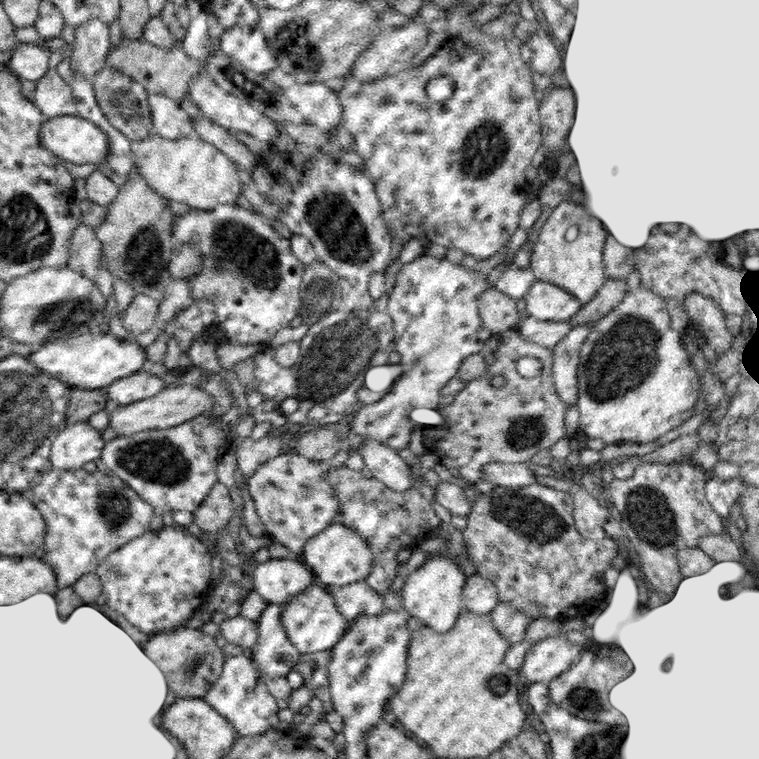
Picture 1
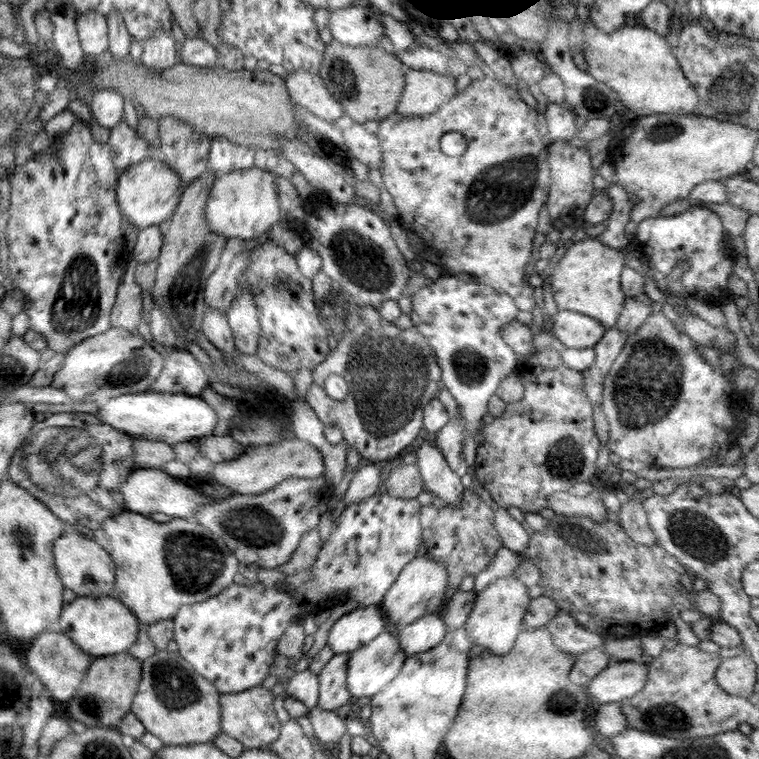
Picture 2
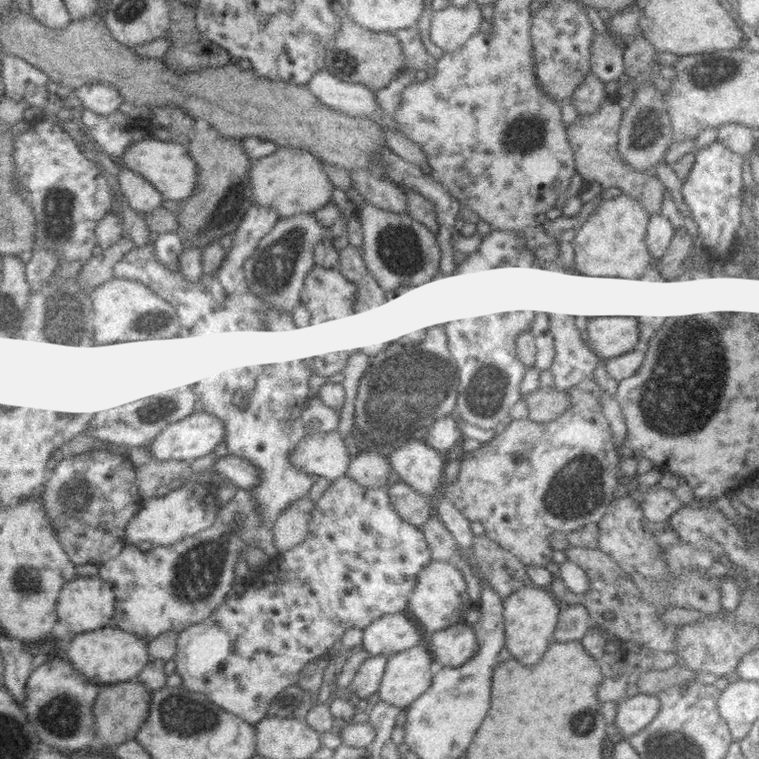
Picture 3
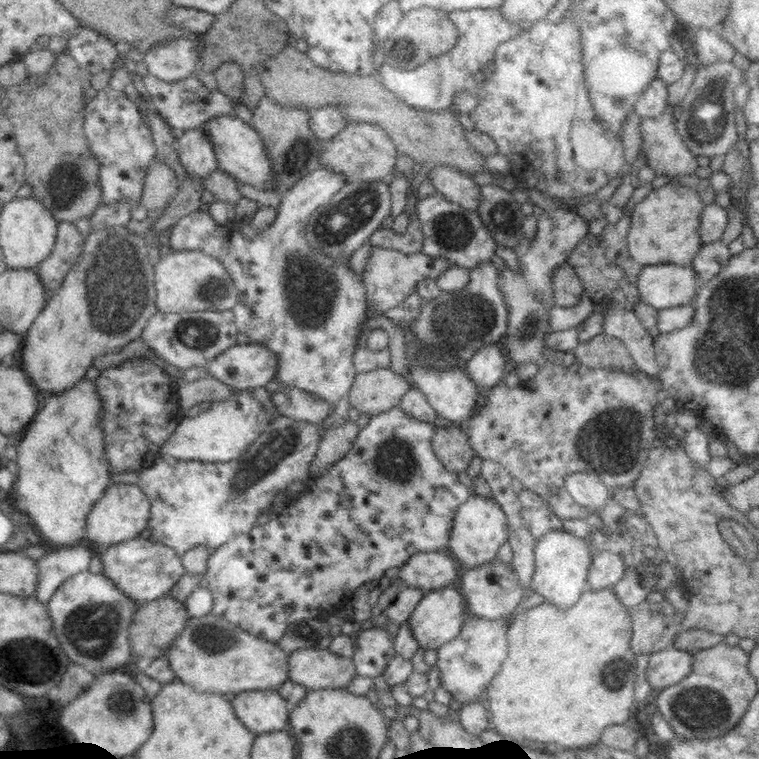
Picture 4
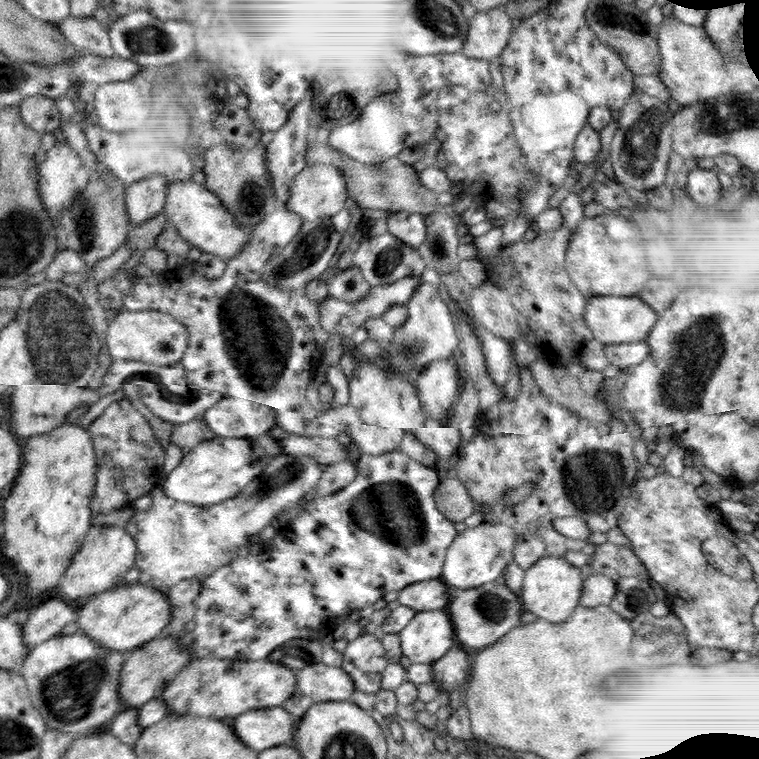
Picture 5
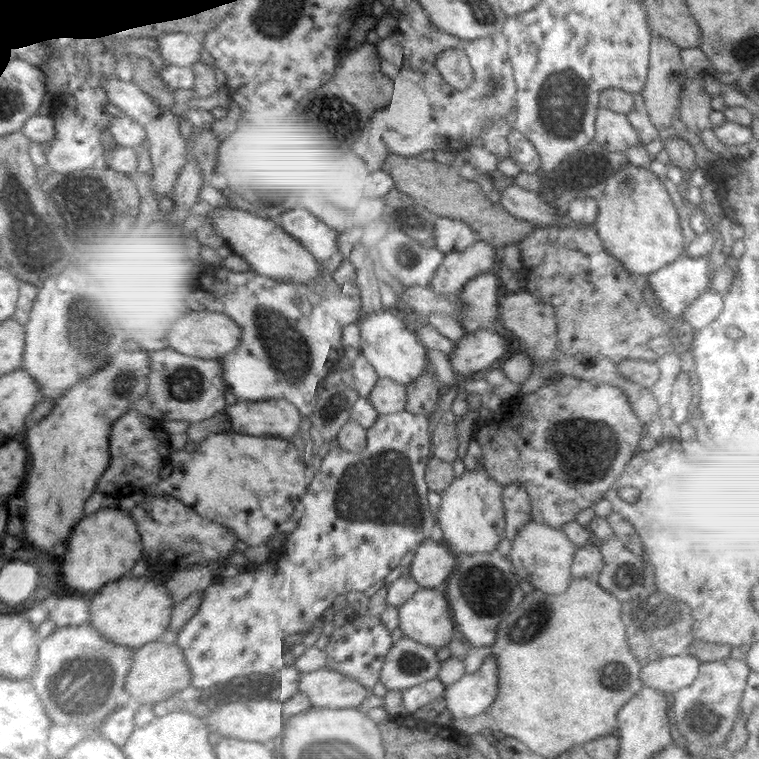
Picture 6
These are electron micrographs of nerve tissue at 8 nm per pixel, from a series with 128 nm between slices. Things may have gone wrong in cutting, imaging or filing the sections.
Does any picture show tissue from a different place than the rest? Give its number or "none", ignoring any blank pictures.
none

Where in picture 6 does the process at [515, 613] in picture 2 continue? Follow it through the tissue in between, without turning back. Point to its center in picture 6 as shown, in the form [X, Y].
[541, 556]

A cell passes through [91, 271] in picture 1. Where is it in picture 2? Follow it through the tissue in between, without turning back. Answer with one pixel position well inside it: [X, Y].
[127, 312]

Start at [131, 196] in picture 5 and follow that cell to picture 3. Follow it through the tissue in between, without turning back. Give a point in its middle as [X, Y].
[141, 196]

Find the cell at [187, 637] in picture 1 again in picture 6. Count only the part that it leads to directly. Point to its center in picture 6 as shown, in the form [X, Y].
[325, 688]

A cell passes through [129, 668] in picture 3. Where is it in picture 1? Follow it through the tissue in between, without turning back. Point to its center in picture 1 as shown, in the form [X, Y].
[14, 585]

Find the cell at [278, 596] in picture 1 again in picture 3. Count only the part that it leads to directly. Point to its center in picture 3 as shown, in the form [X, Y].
[397, 633]

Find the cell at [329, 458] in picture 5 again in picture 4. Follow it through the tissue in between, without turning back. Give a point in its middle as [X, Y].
[291, 402]

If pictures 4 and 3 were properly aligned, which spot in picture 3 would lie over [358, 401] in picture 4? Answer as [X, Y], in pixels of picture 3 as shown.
[321, 459]

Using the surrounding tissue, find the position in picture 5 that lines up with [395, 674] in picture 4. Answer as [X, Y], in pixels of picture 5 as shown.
[381, 688]

